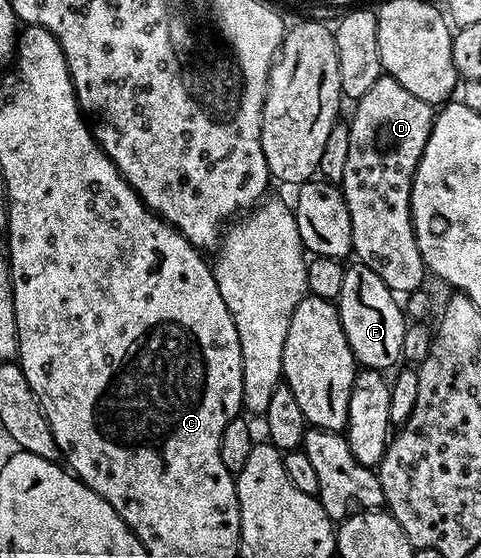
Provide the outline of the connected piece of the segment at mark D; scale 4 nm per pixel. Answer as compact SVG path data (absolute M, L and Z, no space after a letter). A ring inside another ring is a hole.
M383 74L376 86L361 96L353 108L354 117L349 117L348 120L348 162L344 165L344 178L340 185L344 202L348 206L348 218L352 218L353 255L357 263L368 266L368 270L376 270L384 286L388 286L394 293L417 292L428 277L428 269L422 261L420 246L416 242L410 195L416 166L424 154L424 146L428 146L428 134L432 134L435 105L424 102L424 98L416 98L416 94L404 90L400 82Z

